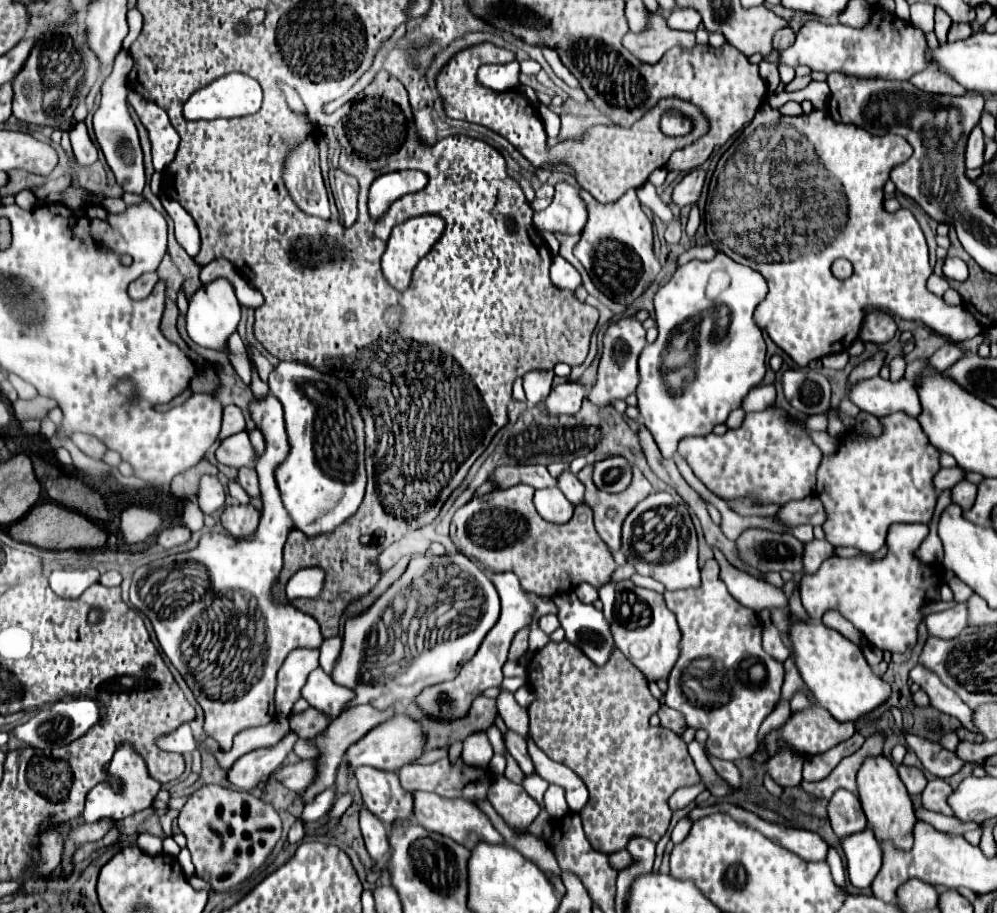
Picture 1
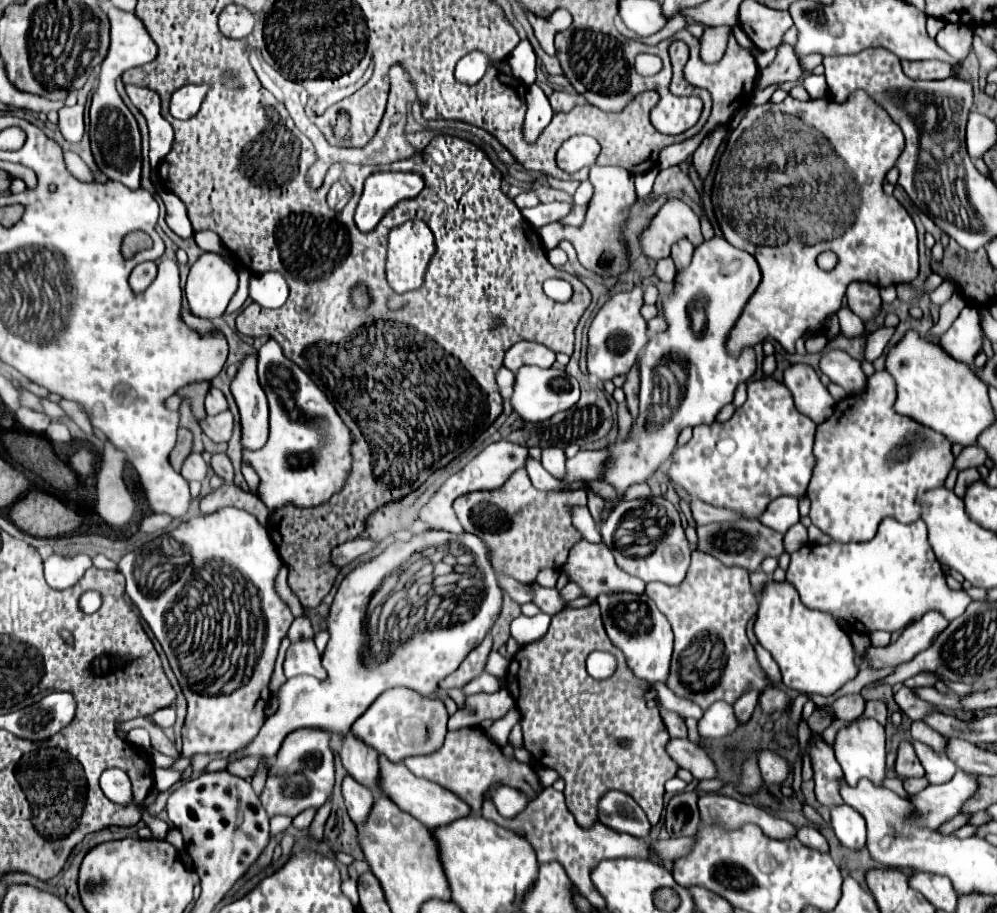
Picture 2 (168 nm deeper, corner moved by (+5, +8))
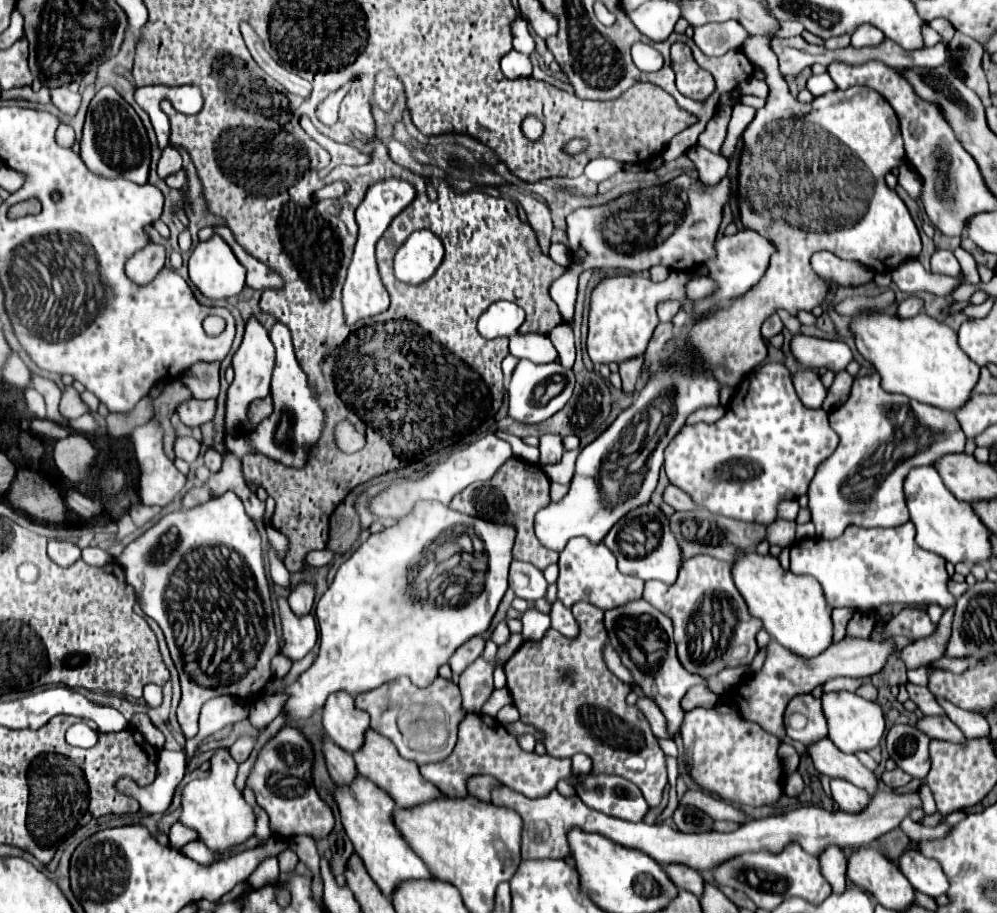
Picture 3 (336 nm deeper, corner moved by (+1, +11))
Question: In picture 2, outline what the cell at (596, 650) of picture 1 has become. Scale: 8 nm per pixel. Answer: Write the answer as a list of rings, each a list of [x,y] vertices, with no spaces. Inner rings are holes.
[[[534,585],[534,603],[548,615],[556,615],[556,613],[560,613],[562,609],[568,607],[556,587],[546,589],[546,587],[540,587],[540,585]]]

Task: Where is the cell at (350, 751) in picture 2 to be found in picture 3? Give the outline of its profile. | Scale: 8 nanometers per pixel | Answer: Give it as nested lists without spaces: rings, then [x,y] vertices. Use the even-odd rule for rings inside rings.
[[[334,692],[322,708],[322,726],[328,738],[348,752],[356,752],[364,742],[364,732],[370,728],[370,716],[354,706],[348,692]]]

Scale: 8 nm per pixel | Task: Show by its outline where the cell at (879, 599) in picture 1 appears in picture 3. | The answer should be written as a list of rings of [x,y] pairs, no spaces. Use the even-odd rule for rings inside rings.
[[[906,522],[894,528],[858,528],[850,526],[842,538],[800,540],[790,550],[790,570],[796,574],[814,576],[822,584],[828,606],[854,606],[856,610],[876,612],[880,604],[928,606],[938,602],[942,608],[956,604],[948,592],[948,574],[944,560],[938,554],[918,548],[914,542],[914,524]]]

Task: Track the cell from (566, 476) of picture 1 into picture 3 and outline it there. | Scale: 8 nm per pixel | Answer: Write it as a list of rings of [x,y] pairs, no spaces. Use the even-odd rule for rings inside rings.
[[[542,434],[538,450],[540,450],[540,464],[542,466],[556,464],[562,458],[562,454],[564,454],[562,438],[554,436],[554,434]]]

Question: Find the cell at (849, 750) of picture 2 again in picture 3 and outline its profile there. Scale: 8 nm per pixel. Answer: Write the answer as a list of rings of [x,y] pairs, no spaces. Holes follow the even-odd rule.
[[[824,692],[822,694],[822,712],[826,716],[828,728],[830,728],[830,740],[848,754],[854,754],[856,750],[870,750],[880,744],[884,736],[884,714],[876,702],[864,700],[854,692]]]

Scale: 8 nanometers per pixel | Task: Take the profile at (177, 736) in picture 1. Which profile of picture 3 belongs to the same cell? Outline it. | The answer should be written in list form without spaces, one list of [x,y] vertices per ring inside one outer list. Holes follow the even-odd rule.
[[[150,682],[150,684],[144,686],[142,698],[146,700],[148,706],[160,706],[160,702],[162,702],[162,688],[160,688],[158,684],[152,684],[152,682]]]

